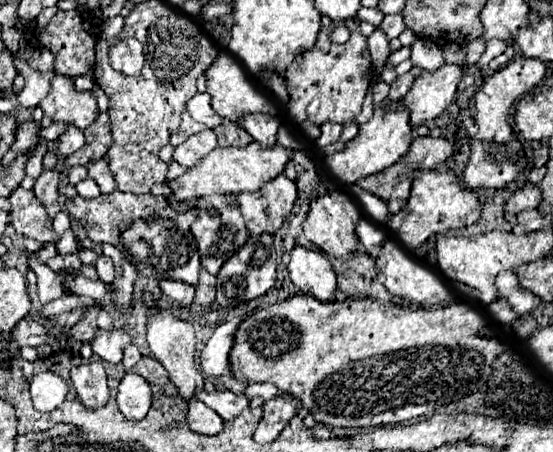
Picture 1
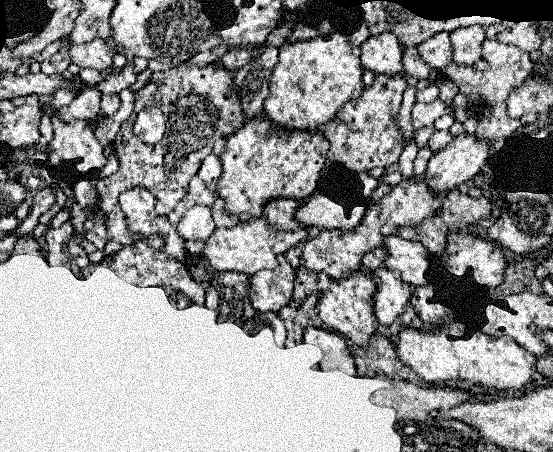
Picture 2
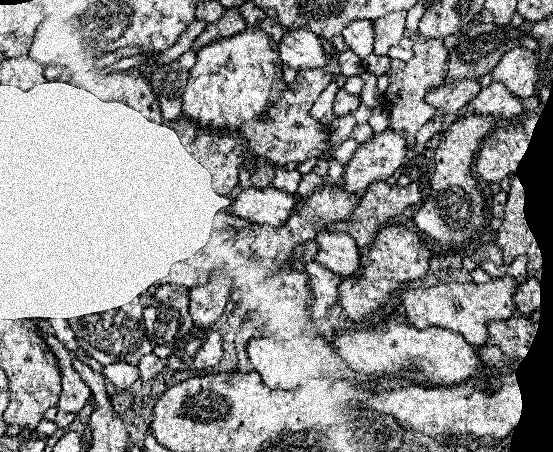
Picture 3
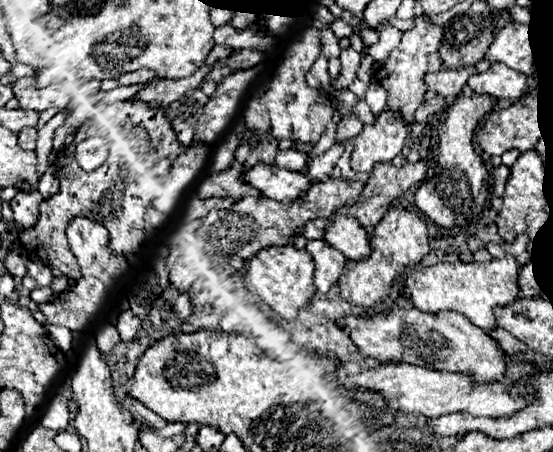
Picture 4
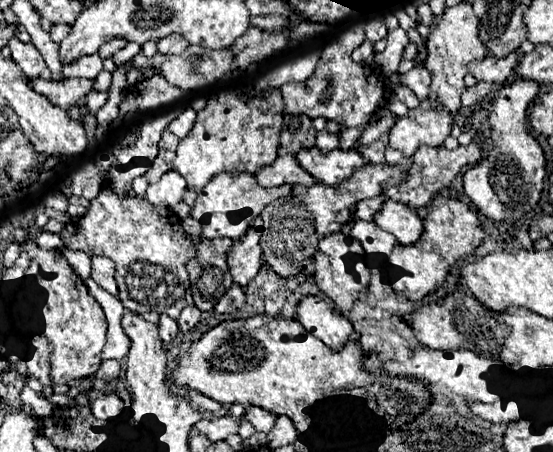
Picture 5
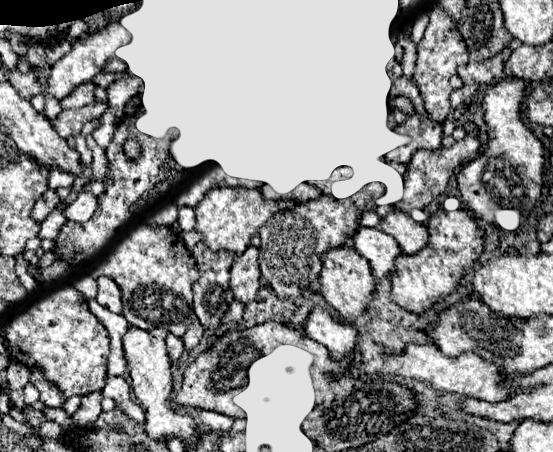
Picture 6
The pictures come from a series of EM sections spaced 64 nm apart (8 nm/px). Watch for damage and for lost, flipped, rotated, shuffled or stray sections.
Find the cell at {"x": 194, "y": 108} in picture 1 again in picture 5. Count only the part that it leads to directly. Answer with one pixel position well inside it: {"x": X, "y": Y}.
{"x": 182, "y": 126}

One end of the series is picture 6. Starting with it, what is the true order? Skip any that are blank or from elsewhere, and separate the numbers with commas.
6, 5, 4, 3, 2, 1

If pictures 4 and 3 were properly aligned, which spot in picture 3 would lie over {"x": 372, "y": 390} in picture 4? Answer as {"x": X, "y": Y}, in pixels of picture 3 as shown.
{"x": 370, "y": 411}

